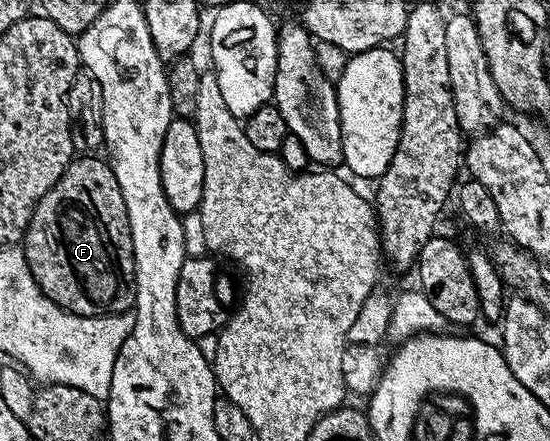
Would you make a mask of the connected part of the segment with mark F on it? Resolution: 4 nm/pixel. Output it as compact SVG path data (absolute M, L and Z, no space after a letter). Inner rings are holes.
M79 155L67 165L67 170L57 179L57 183L35 204L33 215L23 234L21 248L29 263L29 271L33 279L41 287L41 291L50 301L57 303L67 313L75 313L78 317L106 317L112 313L125 313L135 303L135 260L133 259L133 243L129 231L129 219L125 211L125 199L121 199L121 187L117 187L117 175L113 175L110 164L99 155Z

